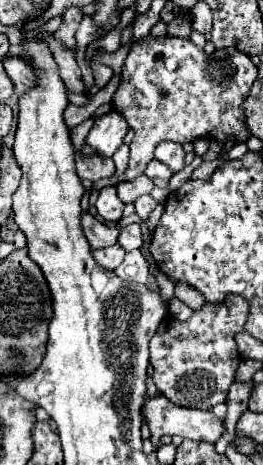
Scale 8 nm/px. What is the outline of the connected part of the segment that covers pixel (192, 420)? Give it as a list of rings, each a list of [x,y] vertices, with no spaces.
[[[145,393],[143,405],[141,405],[141,415],[147,421],[151,429],[150,441],[158,449],[161,441],[161,435],[181,435],[183,439],[193,439],[193,441],[209,441],[215,443],[221,433],[223,433],[223,419],[217,419],[211,411],[199,411],[199,409],[189,409],[189,407],[179,407],[171,403],[167,397],[161,393],[149,395]]]

